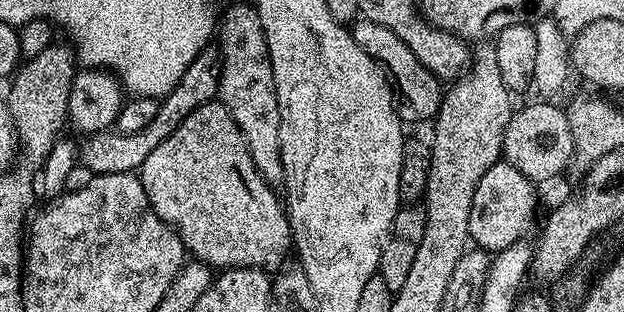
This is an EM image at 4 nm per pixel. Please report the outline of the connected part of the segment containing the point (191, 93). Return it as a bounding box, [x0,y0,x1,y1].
[78,47,219,175]

